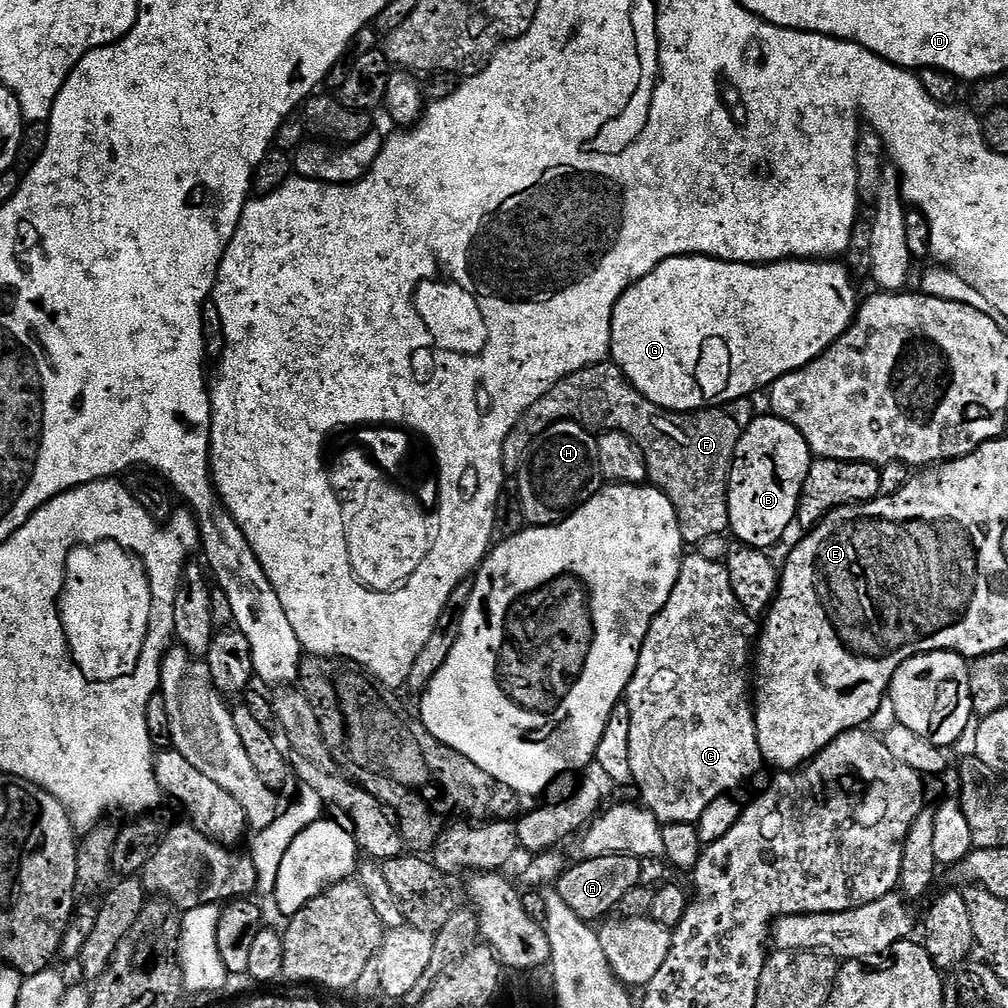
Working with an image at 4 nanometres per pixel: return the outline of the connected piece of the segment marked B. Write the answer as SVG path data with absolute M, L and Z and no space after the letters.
M757 415L748 428L741 431L740 441L732 455L732 468L728 471L728 527L739 543L766 550L789 535L788 527L793 527L796 519L796 507L813 459L806 438L802 438L790 422L777 416Z

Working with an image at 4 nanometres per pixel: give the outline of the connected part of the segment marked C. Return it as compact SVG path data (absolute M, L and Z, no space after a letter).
M685 555L680 562L678 582L674 582L674 590L662 606L660 613L652 620L650 630L640 647L638 666L634 670L632 680L628 684L626 703L630 714L629 758L632 771L631 783L640 791L639 799L643 807L649 808L655 814L661 825L665 824L696 824L702 818L706 806L714 802L719 796L736 794L747 780L752 780L763 768L766 761L762 750L758 746L756 733L756 713L753 701L750 699L750 661L754 656L754 628L753 617L749 616L738 602L734 590L730 586L730 574L723 563L711 560L708 556Z

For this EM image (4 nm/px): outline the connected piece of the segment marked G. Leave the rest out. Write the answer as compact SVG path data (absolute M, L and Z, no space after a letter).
M672 256L663 260L638 283L630 285L622 294L622 298L618 298L612 311L611 363L617 364L623 370L625 378L647 400L663 408L665 412L699 412L702 408L723 406L732 399L751 397L759 388L767 389L778 378L814 362L856 319L857 285L847 267L843 263L836 263L840 262L832 258L793 258L767 264L735 264L729 260L715 260L712 256Z

